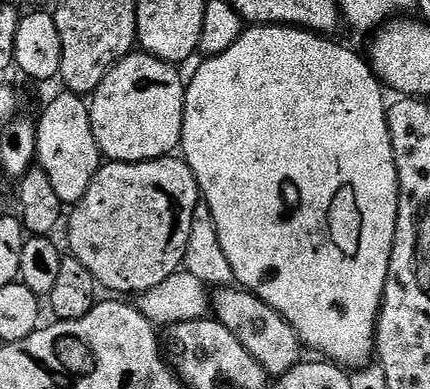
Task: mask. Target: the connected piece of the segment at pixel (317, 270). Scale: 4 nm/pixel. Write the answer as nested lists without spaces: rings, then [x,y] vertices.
[[[253,24],[242,29],[239,40],[235,40],[221,54],[206,57],[205,63],[194,72],[193,79],[188,79],[179,150],[197,178],[197,188],[203,203],[210,209],[219,245],[231,264],[234,283],[240,289],[257,294],[259,300],[275,308],[275,312],[279,312],[279,316],[283,316],[283,320],[295,328],[301,337],[302,347],[309,349],[310,346],[318,350],[322,359],[342,368],[361,368],[375,354],[377,318],[381,314],[391,248],[397,231],[397,169],[391,148],[383,83],[362,55],[360,58],[351,47],[333,40],[332,37],[303,30],[299,26]]]

